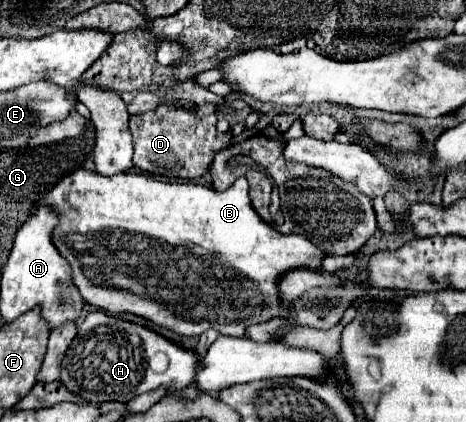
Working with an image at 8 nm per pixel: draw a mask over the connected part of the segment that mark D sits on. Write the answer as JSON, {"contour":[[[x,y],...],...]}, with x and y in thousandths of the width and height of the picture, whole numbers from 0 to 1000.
{"contour":[[[343,249],[330,263],[279,273],[279,310],[288,325],[288,396],[326,415],[352,415],[352,419],[378,419],[378,424],[421,424],[433,419],[451,400],[451,382],[472,353],[494,348],[498,315],[472,315],[464,306],[464,273],[425,277],[412,258],[399,254],[352,254]]]}

